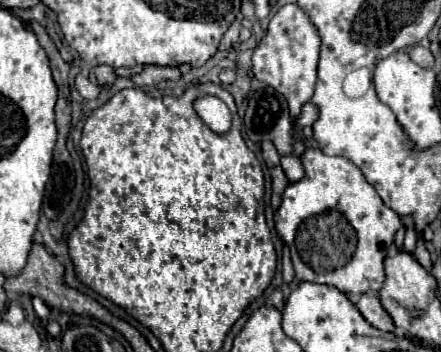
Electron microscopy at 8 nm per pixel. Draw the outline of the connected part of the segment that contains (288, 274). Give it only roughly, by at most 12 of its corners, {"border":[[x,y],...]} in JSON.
{"border":[[284,249],[282,279],[284,283],[294,281],[294,269]]}

